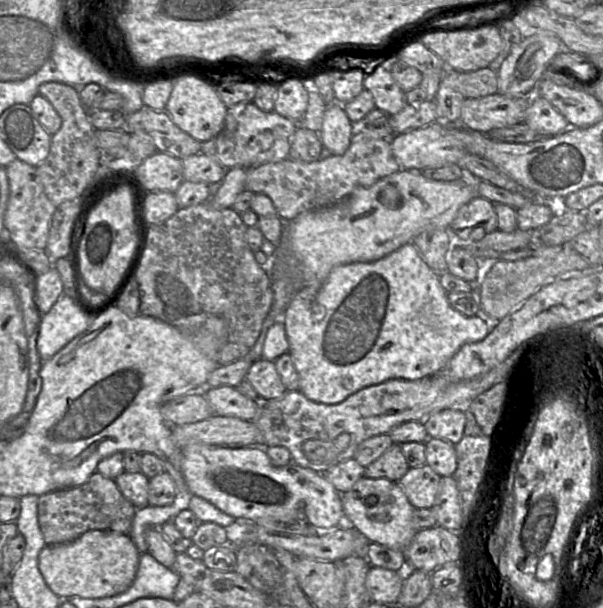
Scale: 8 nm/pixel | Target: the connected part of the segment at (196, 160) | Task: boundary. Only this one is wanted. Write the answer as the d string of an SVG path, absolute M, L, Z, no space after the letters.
M203 153L183 158L182 165L184 180L207 184L221 182L228 170L219 161Z

